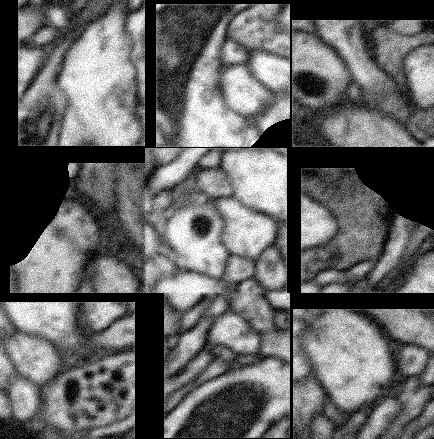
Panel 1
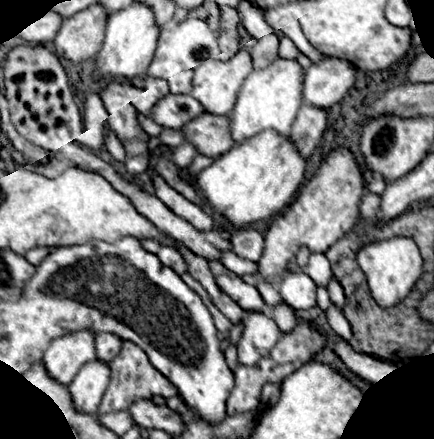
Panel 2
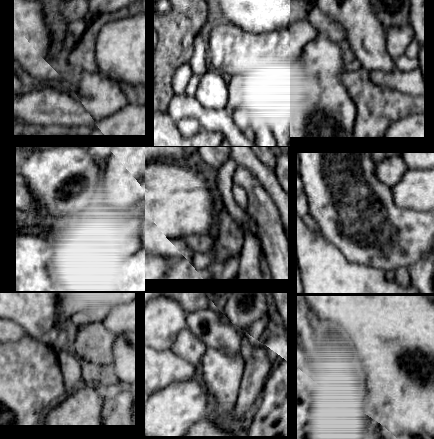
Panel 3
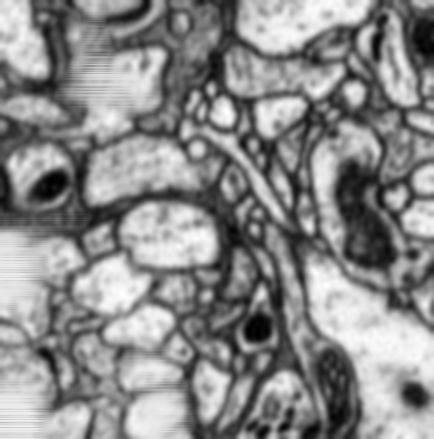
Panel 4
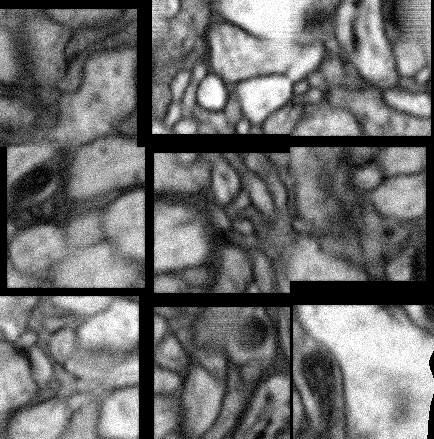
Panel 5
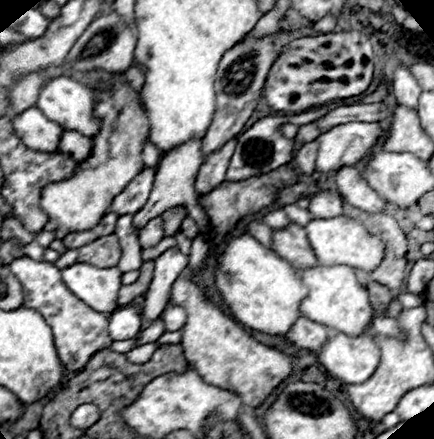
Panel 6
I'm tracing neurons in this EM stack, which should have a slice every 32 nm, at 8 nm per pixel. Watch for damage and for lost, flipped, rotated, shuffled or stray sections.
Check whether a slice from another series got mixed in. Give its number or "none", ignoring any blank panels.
none

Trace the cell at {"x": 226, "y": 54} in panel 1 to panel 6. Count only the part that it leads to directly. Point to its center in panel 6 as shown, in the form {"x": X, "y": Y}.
{"x": 73, "y": 143}

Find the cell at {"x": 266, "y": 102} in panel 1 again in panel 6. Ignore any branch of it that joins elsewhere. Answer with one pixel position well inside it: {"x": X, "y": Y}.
{"x": 67, "y": 101}

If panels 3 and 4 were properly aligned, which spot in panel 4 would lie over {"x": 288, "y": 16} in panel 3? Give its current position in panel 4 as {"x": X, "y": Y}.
{"x": 305, "y": 42}

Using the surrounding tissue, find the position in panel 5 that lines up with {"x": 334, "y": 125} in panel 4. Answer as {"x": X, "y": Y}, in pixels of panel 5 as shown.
{"x": 312, "y": 106}

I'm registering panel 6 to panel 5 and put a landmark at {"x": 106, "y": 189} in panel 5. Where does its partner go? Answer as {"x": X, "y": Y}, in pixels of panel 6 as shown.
{"x": 258, "y": 343}

